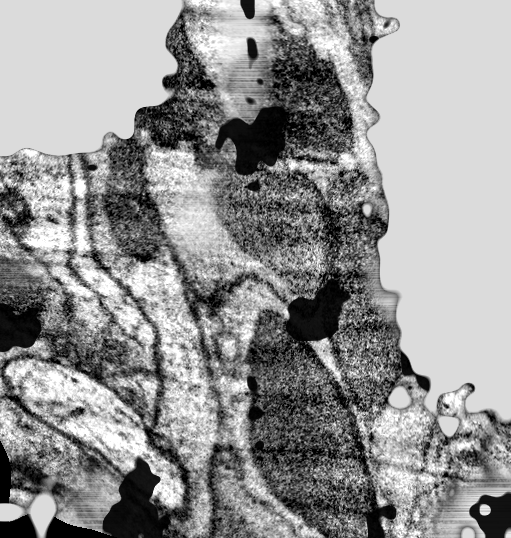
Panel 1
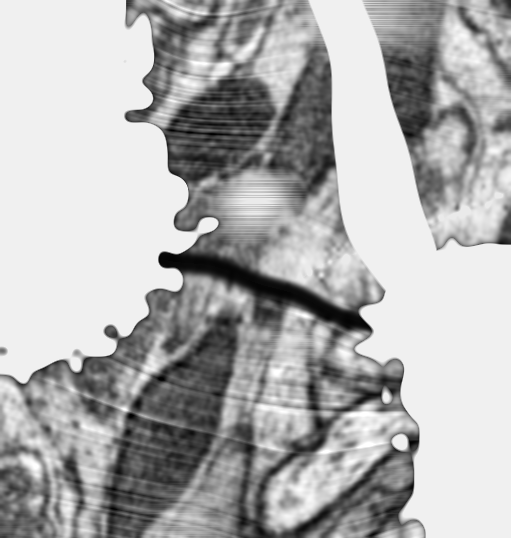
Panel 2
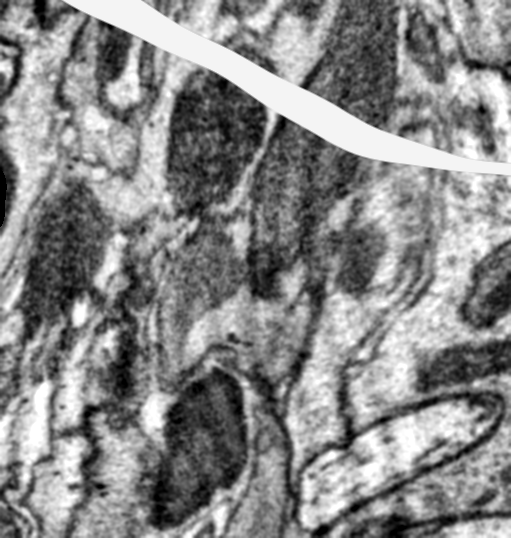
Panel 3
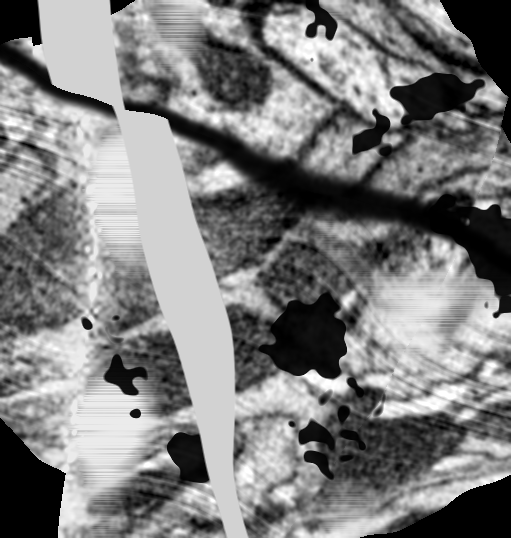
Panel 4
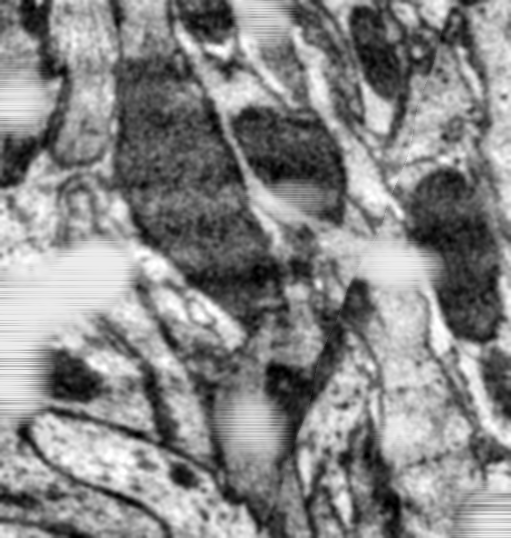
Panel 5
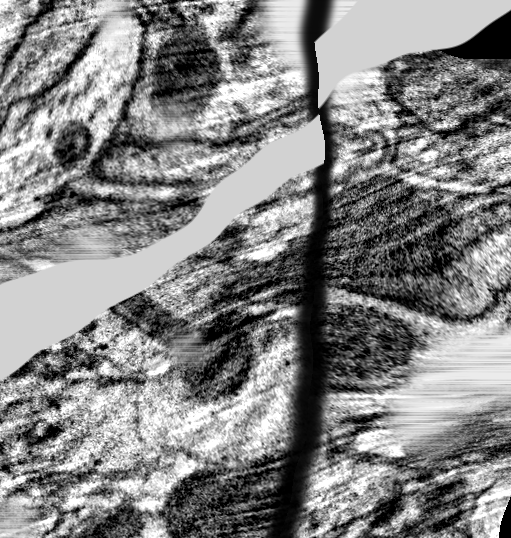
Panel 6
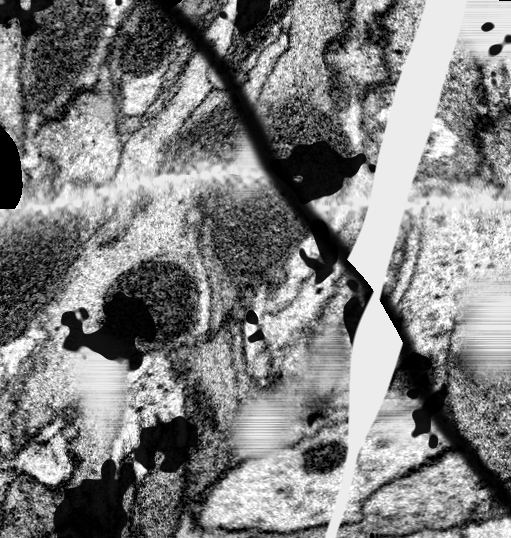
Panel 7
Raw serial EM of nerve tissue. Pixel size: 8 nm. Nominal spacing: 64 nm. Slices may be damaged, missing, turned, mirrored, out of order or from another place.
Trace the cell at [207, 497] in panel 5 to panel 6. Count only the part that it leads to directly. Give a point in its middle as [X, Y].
[25, 164]

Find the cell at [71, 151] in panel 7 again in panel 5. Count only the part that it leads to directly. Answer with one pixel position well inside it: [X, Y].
[422, 127]

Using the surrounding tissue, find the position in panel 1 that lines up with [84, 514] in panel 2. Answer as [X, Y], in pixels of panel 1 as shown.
[402, 508]

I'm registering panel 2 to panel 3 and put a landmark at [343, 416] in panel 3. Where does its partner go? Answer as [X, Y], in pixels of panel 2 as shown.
[312, 399]

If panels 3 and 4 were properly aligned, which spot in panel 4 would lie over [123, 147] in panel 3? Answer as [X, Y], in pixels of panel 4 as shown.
[261, 433]

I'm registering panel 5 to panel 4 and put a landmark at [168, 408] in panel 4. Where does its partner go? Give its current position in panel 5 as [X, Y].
[326, 127]

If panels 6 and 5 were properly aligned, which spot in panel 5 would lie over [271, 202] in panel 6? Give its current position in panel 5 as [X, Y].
[177, 358]

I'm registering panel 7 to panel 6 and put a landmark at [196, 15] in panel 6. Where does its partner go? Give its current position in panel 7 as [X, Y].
[468, 371]

